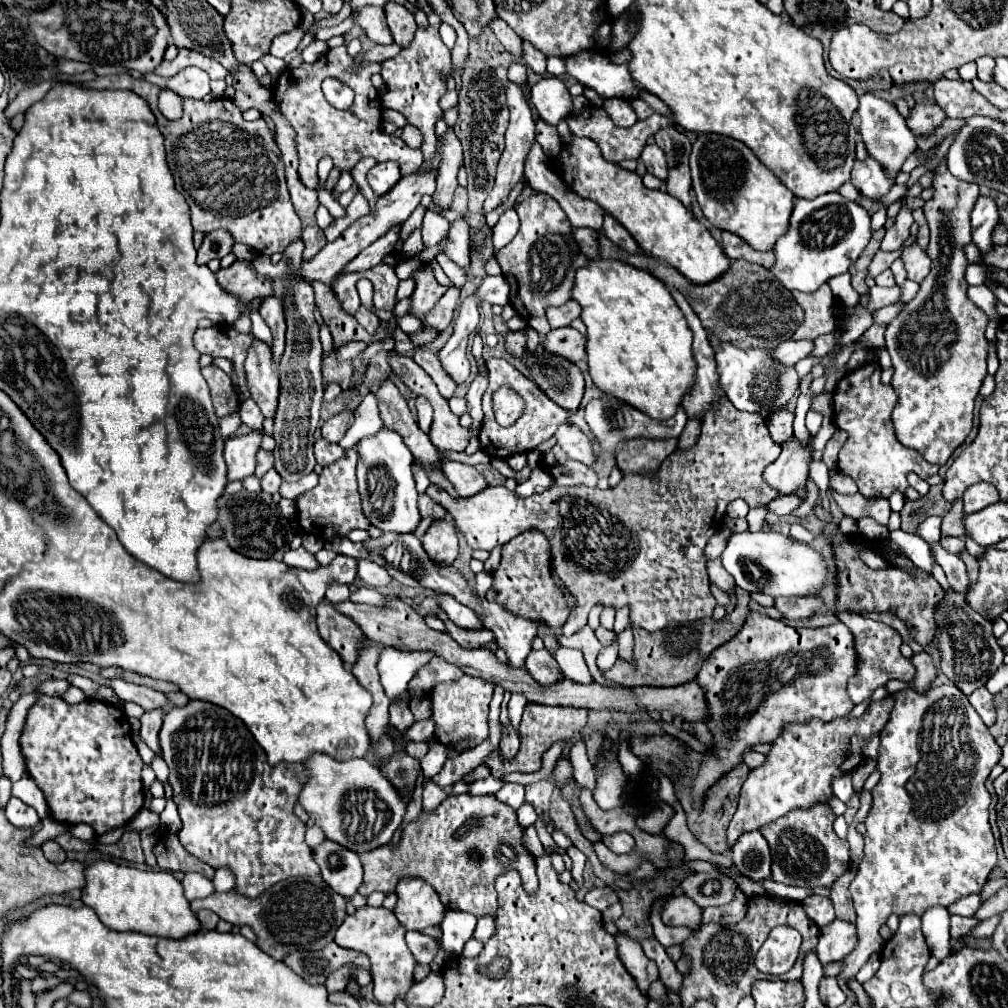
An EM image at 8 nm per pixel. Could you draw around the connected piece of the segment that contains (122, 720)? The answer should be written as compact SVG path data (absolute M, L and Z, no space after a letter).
M38 693L36 697L20 735L20 749L26 771L42 789L52 819L64 825L86 823L96 835L130 823L144 807L140 781L144 761L132 741L132 727L124 711L94 699L70 705L62 697Z

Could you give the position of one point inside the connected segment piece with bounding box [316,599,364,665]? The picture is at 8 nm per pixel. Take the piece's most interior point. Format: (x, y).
(337, 630)

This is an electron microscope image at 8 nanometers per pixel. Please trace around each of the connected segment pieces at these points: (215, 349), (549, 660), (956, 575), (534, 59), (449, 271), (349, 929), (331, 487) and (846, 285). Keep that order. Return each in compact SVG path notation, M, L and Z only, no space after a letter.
M218 325L208 329L198 329L194 335L194 345L200 353L208 353L212 357L224 357L234 363L232 385L236 389L240 403L250 399L244 359L248 355L248 349L252 347L252 341L254 341L252 333L238 333L236 329L232 329L232 337L230 337L230 329Z
M532 651L526 657L526 671L544 687L550 687L554 683L560 681L560 667L556 663L556 659L546 651Z
M934 543L934 545L932 545L932 553L934 553L934 557L936 557L936 563L944 569L950 587L952 587L956 593L966 593L968 587L970 587L970 581L968 581L966 565L962 563L962 559L960 559L958 555L948 553L940 543Z
M524 41L524 61L528 63L528 67L536 73L536 75L544 75L546 73L546 55L540 53L538 49L534 49L530 43Z
M440 253L440 255L436 257L436 261L438 261L438 265L442 267L442 271L448 275L448 279L450 279L456 287L462 287L462 285L464 285L464 281L466 281L466 273L464 273L454 261L450 261L444 253Z
M362 907L354 915L348 915L346 921L338 927L334 941L344 949L354 949L364 953L370 959L370 973L374 983L374 997L378 1003L394 1003L398 997L404 1001L408 989L414 983L414 957L404 941L404 933L398 933L398 919L392 911L384 907Z
M354 445L338 461L324 467L320 473L320 483L296 501L298 523L306 533L312 533L320 539L330 539L332 535L346 537L348 531L352 531L352 529L368 529L370 523L366 521L366 517L362 517L358 485L356 485L356 477L354 477L356 461L358 461L358 451Z
M838 275L838 277L832 277L828 281L828 285L834 285L834 297L856 297L856 295L850 295L850 275Z

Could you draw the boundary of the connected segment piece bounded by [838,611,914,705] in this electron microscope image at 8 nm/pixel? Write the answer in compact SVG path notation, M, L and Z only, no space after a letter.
M842 611L838 613L838 619L852 631L854 641L856 641L856 649L860 655L860 665L858 665L858 673L848 681L848 693L850 699L858 705L862 703L866 697L870 697L878 687L886 685L886 681L890 679L898 679L904 683L910 683L914 677L914 665L910 665L910 659L902 657L900 653L900 645L902 645L902 637L888 625L862 617L858 613L852 611Z

